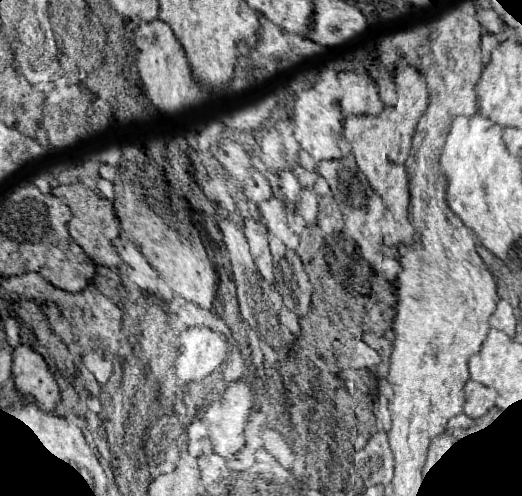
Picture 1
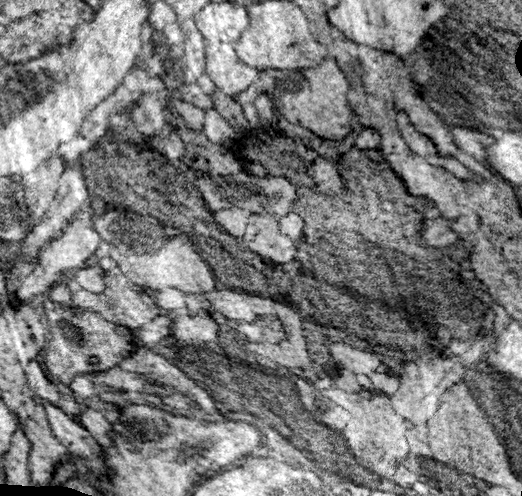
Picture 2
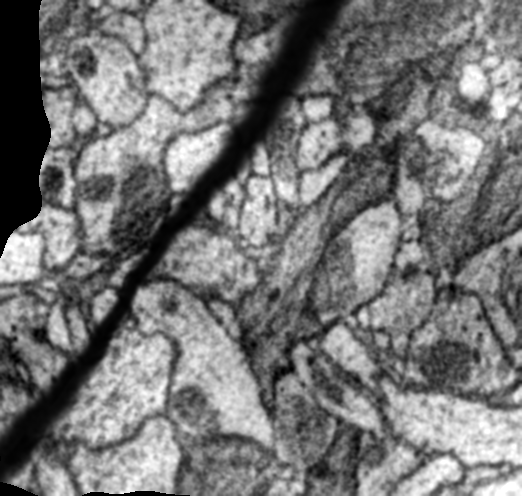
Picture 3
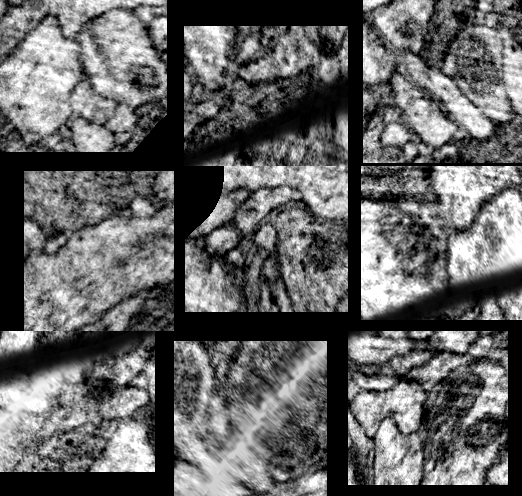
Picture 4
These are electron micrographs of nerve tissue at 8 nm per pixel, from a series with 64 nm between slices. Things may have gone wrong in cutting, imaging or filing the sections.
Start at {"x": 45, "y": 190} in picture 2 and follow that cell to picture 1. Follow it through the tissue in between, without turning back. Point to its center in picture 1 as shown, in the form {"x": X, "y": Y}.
{"x": 70, "y": 119}

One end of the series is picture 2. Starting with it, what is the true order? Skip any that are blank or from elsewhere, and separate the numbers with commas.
2, 4, 3, 1

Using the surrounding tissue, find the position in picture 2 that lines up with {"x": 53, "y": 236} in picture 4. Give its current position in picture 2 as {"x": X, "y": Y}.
{"x": 418, "y": 214}

